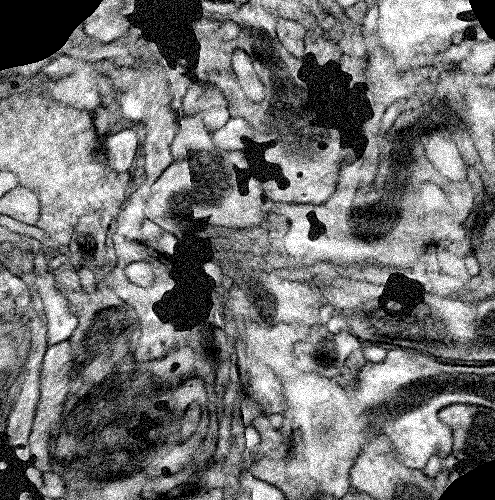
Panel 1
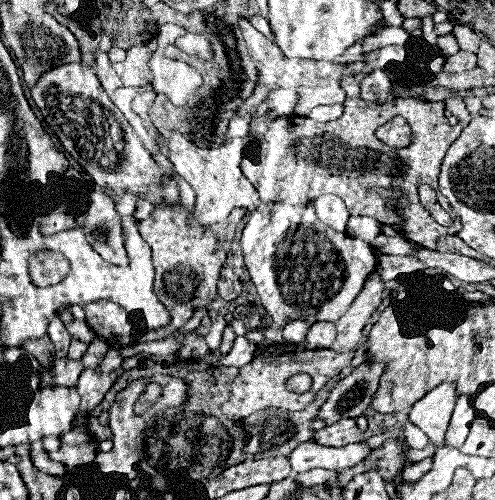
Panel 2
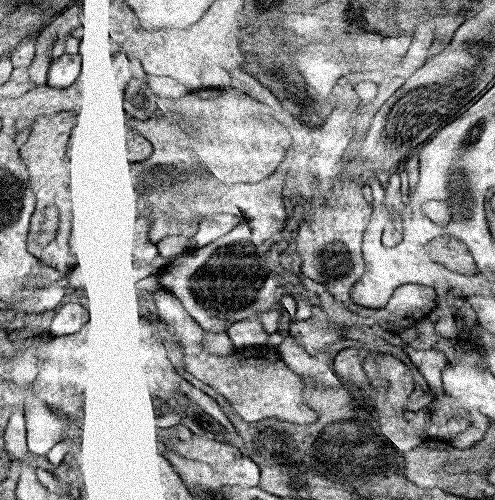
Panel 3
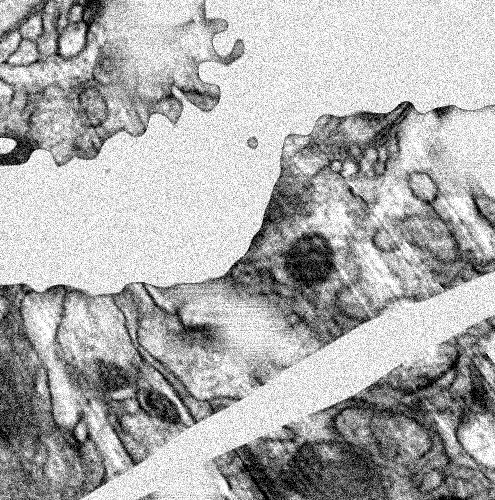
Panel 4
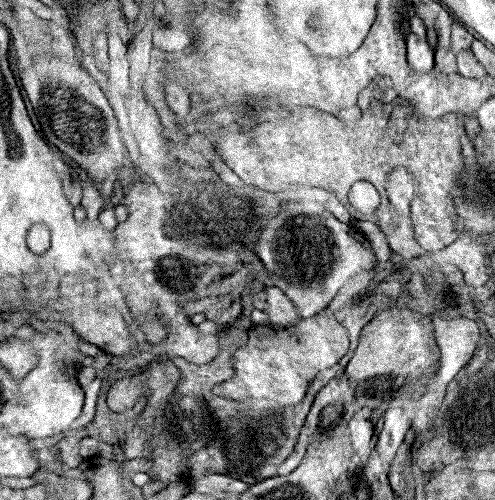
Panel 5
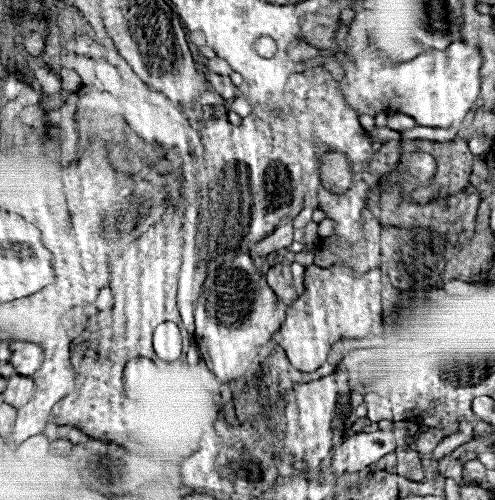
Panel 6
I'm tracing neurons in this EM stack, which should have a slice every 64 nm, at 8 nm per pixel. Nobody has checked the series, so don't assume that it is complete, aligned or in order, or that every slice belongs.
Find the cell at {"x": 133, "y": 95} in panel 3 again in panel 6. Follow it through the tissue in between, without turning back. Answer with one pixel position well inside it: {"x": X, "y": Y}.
{"x": 75, "y": 320}

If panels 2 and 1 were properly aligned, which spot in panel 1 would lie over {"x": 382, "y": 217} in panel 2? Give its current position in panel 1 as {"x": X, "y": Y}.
{"x": 223, "y": 87}

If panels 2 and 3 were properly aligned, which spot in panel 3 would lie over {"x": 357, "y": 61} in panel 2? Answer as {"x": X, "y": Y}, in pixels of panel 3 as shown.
{"x": 126, "y": 28}

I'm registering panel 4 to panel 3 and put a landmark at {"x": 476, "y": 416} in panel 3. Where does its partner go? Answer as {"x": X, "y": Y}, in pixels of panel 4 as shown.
{"x": 491, "y": 477}

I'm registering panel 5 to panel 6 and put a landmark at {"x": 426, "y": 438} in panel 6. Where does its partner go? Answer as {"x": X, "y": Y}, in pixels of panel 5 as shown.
{"x": 379, "y": 496}

